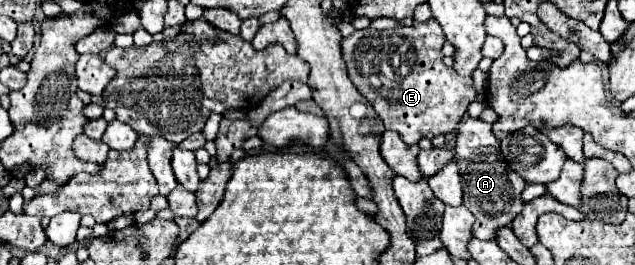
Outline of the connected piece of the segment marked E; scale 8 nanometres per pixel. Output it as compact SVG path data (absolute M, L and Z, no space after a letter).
M388 17L374 19L368 29L356 31L342 39L342 57L348 67L350 81L372 103L386 131L400 133L408 145L422 137L446 135L458 129L468 105L476 99L470 77L460 77L442 63L442 45L446 37L434 19L410 27Z

